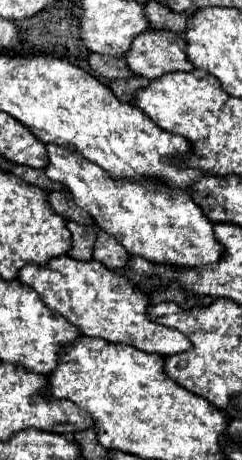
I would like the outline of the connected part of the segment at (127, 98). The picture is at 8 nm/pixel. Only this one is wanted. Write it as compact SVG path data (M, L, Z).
M135 76L131 80L113 80L113 82L109 82L113 94L123 102L133 102L135 92L141 90L141 88L147 88L147 84L149 84L149 80L143 78L143 76Z

